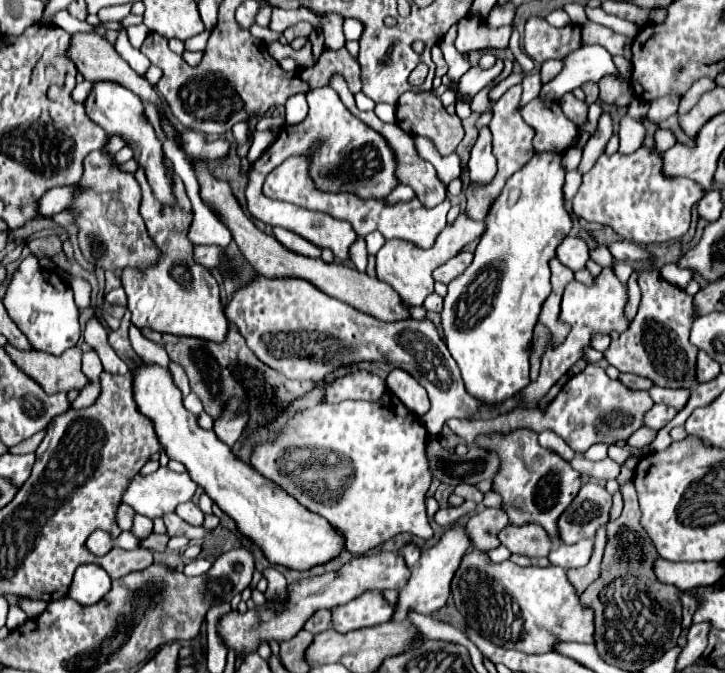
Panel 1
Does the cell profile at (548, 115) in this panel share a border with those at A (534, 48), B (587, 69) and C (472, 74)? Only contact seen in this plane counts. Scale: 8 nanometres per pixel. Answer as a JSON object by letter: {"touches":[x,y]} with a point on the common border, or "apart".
{"A":"apart","B":{"touches":[547,99]},"C":"apart"}

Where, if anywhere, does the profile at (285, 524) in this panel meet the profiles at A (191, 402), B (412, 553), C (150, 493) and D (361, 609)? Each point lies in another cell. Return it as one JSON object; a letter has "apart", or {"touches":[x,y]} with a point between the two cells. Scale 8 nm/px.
{"A":{"touches":[187,409]},"B":"apart","C":{"touches":[192,478]},"D":"apart"}

